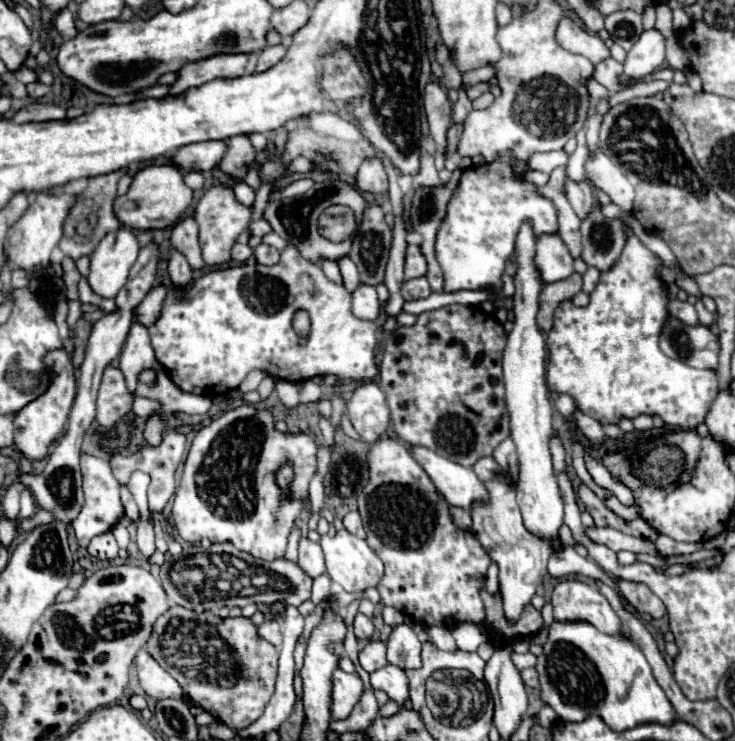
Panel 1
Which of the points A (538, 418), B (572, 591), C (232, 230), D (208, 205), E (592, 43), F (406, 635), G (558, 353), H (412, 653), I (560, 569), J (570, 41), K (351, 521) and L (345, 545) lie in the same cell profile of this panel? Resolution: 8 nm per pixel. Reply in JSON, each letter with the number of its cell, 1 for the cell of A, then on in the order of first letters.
{"A":1,"B":2,"C":3,"D":3,"E":4,"F":5,"G":6,"H":5,"I":7,"J":4,"K":8,"L":9}

